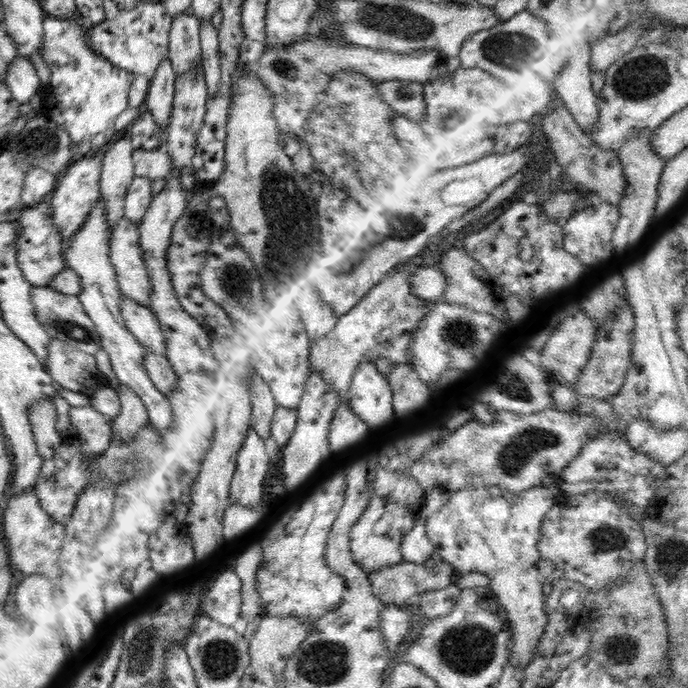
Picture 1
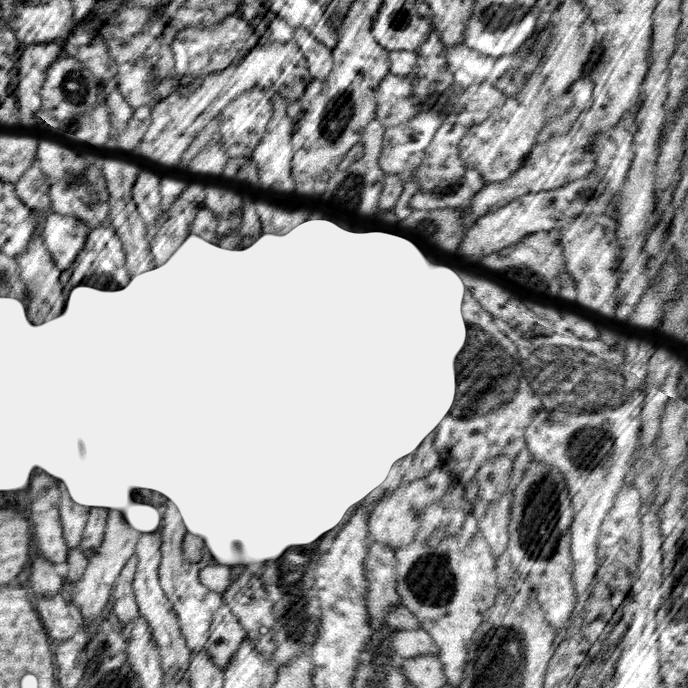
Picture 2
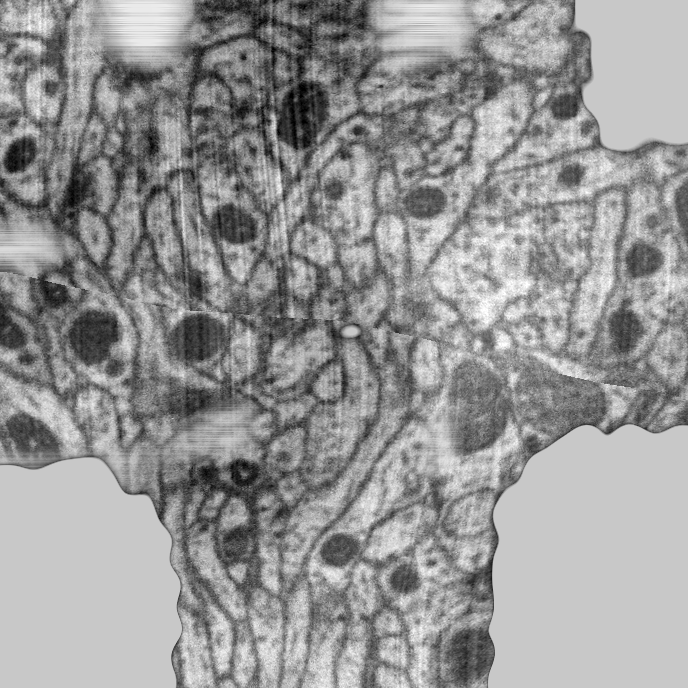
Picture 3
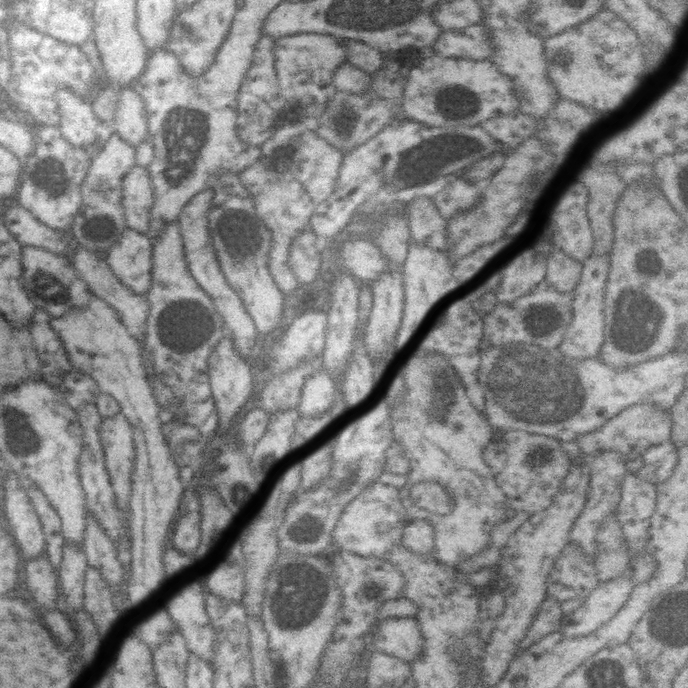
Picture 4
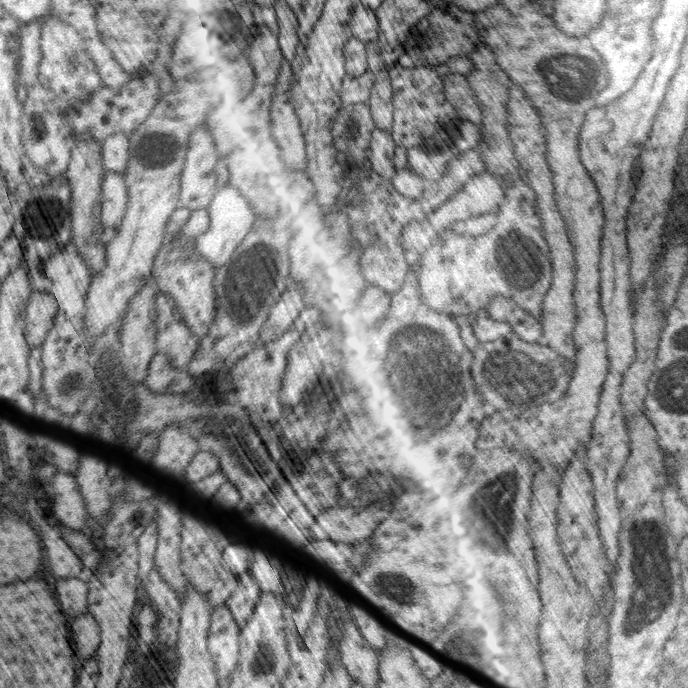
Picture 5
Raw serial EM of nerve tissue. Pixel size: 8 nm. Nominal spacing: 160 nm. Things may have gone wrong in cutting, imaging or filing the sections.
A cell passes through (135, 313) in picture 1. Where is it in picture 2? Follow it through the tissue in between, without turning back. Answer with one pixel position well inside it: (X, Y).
(147, 191)

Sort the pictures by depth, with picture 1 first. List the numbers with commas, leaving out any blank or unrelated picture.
1, 4, 3, 2, 5

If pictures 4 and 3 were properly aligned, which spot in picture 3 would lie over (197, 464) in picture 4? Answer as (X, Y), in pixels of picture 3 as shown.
(212, 458)

